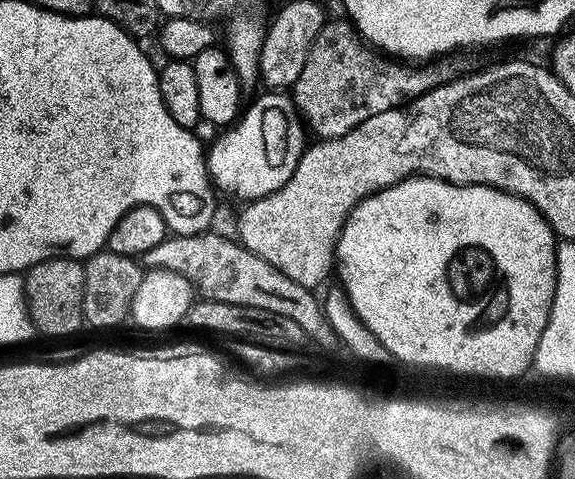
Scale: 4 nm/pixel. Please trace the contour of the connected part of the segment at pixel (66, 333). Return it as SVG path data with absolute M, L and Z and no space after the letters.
M67 255L51 257L32 265L23 274L24 302L28 304L28 314L33 330L48 337L72 337L86 322L82 311L82 291L84 290L84 267L79 260Z

